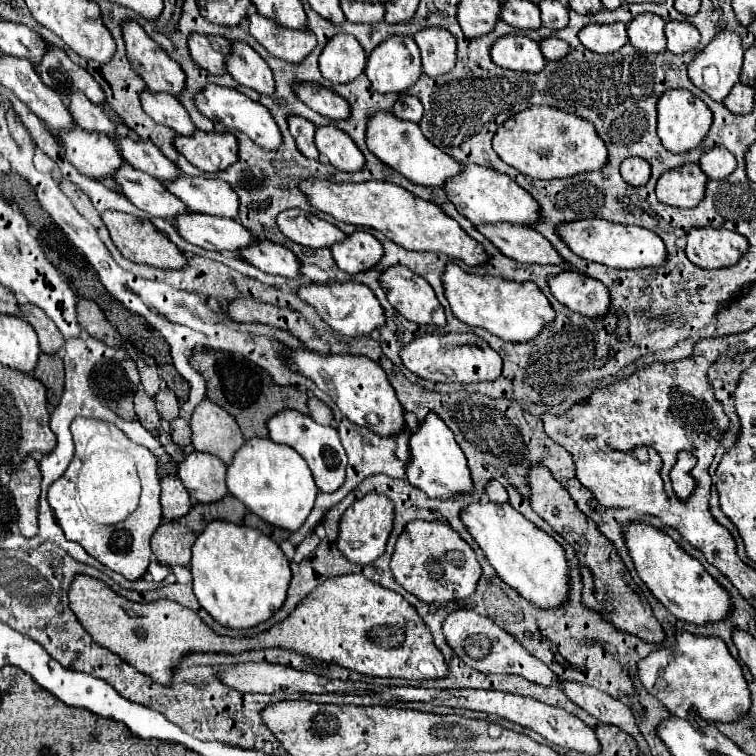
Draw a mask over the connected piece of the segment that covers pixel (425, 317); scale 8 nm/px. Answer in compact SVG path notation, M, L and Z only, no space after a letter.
M389 267L379 277L387 301L405 319L419 325L445 325L445 311L433 287L407 267Z

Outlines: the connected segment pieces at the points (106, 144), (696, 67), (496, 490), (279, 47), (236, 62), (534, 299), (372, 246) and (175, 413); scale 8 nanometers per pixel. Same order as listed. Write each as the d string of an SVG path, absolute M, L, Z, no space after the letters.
M75 125L71 133L59 133L59 145L73 167L93 179L111 177L123 163L117 145L101 133L89 133Z
M721 31L721 35L711 39L695 55L695 59L689 63L687 73L689 73L689 79L693 81L695 87L705 91L711 99L723 101L729 95L729 91L733 89L733 85L739 81L741 65L743 65L743 47L741 47L739 33L735 33L735 31Z
M489 481L489 485L485 485L485 491L487 491L489 501L495 501L495 503L505 503L507 501L507 491L499 481Z
M253 13L247 17L249 21L249 33L275 57L285 59L289 63L301 63L317 45L313 33L309 29L295 31L285 29L283 25L277 25L269 17L261 17L259 13Z
M231 41L227 73L243 87L251 87L259 93L275 91L275 81L269 65L243 41Z
M457 263L445 265L445 273L441 275L441 281L443 281L445 297L457 319L461 319L471 327L483 327L505 341L527 343L535 339L541 333L543 325L555 317L555 311L549 305L547 297L533 281L515 283L515 281L505 281L503 277L475 275L463 271Z
M353 231L345 241L331 247L333 259L339 269L355 275L359 271L371 269L383 253L381 243L367 231Z
M163 387L157 397L155 397L155 403L157 403L157 411L161 415L161 419L165 421L175 421L179 417L179 401L175 397L175 393L167 387Z

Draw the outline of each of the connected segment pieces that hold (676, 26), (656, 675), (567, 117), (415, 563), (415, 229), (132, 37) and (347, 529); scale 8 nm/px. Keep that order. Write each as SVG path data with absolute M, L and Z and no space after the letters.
M667 21L665 25L667 37L667 51L671 53L687 53L697 49L699 45L699 31L687 21Z
M675 631L675 637L675 647L663 647L637 663L639 679L645 689L679 717L695 713L709 723L737 721L743 717L751 705L747 681L743 679L739 661L729 653L723 639L687 631Z
M537 105L517 113L513 121L506 121L504 126L506 127L501 125L493 135L493 149L507 165L515 167L519 173L527 177L533 179L571 177L583 171L601 169L607 163L607 149L605 143L597 137L595 127L573 113L565 113L547 105Z
M411 521L405 527L395 545L391 571L403 589L425 603L463 601L473 595L481 577L475 551L449 525L429 521Z
M301 181L299 189L307 193L307 201L335 217L337 221L351 223L357 227L371 227L381 231L387 239L409 251L433 251L445 253L475 267L487 261L483 247L473 241L451 217L447 217L435 203L415 197L411 191L385 181L363 181L363 183L335 183L335 181Z
M125 19L121 27L127 47L127 59L137 75L145 79L147 89L151 89L153 93L165 91L177 97L185 87L183 69L143 31L137 21Z
M369 493L365 497L357 499L345 511L341 525L339 525L337 547L349 561L359 563L359 565L369 565L379 555L385 553L385 545L387 545L391 531L393 531L393 503L389 503L387 497L381 493Z

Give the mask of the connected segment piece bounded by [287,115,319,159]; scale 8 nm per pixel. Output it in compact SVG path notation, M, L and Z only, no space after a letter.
M293 115L289 117L289 131L293 135L293 139L297 141L297 147L299 151L309 157L309 159L319 159L319 151L315 147L315 141L313 141L313 135L315 135L315 125L299 115Z

